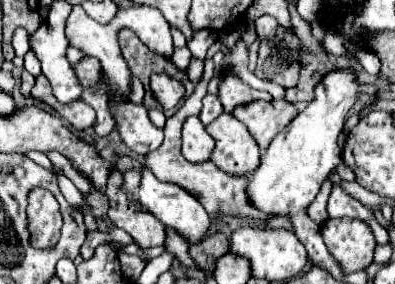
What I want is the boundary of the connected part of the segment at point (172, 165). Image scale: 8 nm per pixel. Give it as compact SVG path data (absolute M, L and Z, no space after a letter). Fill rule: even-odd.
M200 30L200 32L194 32L194 36L188 40L188 48L192 52L192 56L196 58L202 58L204 60L204 74L200 78L200 82L196 84L196 90L194 94L182 104L182 108L172 116L168 118L166 126L164 126L164 142L158 150L150 152L146 156L146 166L154 172L154 176L162 182L174 182L174 184L180 184L182 188L188 188L188 192L192 192L192 196L196 196L200 200L200 204L206 208L206 212L212 216L212 214L222 214L222 216L234 216L234 218L254 218L254 220L270 220L272 214L266 214L258 208L254 208L248 200L248 194L246 194L246 184L248 184L248 176L232 176L228 172L222 172L220 168L216 168L212 162L204 162L204 164L192 164L188 160L184 160L182 152L180 152L180 144L182 144L182 124L188 116L192 114L198 114L200 108L202 108L202 98L206 96L206 86L208 82L212 80L214 72L216 72L216 66L212 60L206 60L206 52L210 48L210 44L214 42L214 34L208 32L208 30Z

